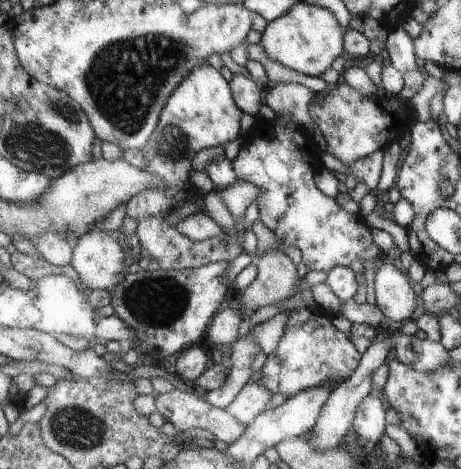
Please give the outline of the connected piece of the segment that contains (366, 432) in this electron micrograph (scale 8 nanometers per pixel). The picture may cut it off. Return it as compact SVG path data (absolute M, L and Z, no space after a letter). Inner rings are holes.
M368 394L358 404L356 418L354 418L353 429L362 438L371 441L371 444L382 442L386 436L386 406L382 400L374 395Z

